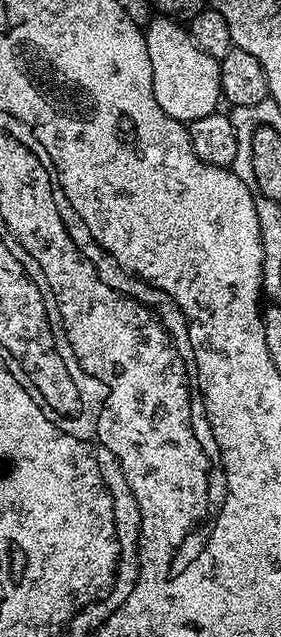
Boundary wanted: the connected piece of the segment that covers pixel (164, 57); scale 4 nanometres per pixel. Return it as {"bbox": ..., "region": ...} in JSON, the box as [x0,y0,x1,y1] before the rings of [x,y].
{"bbox":[144,16,223,124],"region":[[[153,16],[144,30],[151,65],[151,89],[158,107],[184,124],[217,112],[223,96],[219,60],[198,48],[191,32],[175,18]]]}

